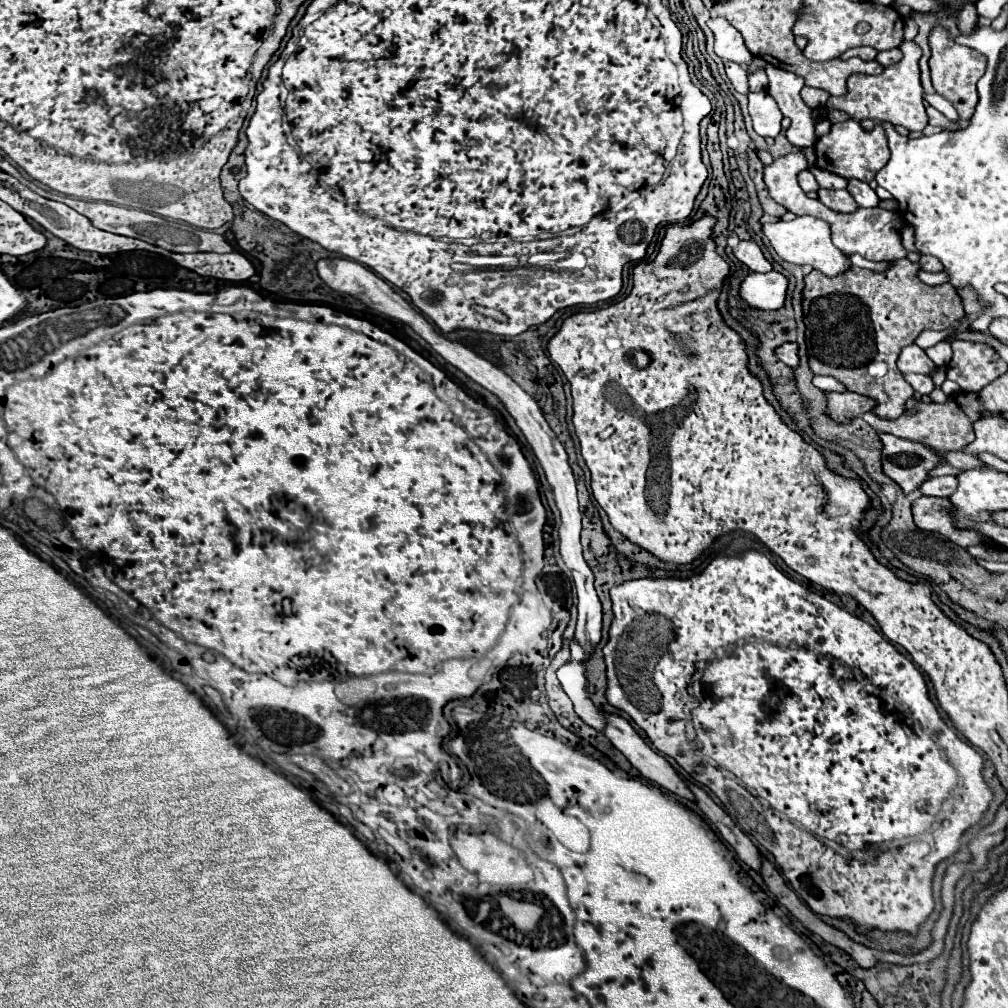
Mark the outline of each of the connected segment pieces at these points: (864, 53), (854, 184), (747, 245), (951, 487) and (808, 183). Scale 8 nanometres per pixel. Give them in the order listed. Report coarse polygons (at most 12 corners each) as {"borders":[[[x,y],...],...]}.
{"borders":[[[854,47],[840,55],[840,59],[860,57],[872,61],[876,57],[876,49],[872,47]],[[850,179],[846,189],[860,207],[880,201],[868,183]],[[740,241],[734,257],[750,271],[768,273],[772,263],[756,241]],[[956,475],[930,477],[920,485],[924,495],[950,497]],[[810,171],[798,173],[800,187],[808,191],[818,191],[818,183]]]}

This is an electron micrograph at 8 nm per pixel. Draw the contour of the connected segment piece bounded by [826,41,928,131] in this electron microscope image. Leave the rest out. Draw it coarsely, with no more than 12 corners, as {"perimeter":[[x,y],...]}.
{"perimeter":[[904,57],[884,75],[854,73],[848,93],[826,107],[922,131],[928,125],[918,59]]}

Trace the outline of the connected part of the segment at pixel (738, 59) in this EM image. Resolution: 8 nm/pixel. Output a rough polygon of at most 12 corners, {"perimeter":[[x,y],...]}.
{"perimeter":[[722,17],[708,21],[722,61],[748,67],[754,55]]}

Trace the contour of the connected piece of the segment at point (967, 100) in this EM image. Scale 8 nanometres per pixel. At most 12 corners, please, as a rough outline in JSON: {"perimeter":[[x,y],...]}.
{"perimeter":[[938,27],[930,37],[936,93],[968,121],[986,57],[954,43]]}

